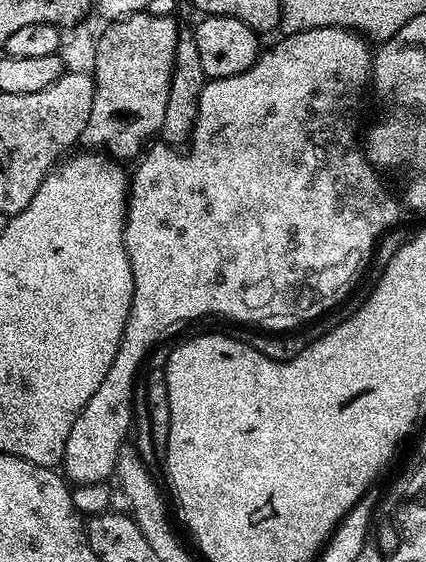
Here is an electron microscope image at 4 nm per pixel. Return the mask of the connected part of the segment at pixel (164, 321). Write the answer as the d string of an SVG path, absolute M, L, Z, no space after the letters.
M340 26L303 30L281 39L273 50L265 49L255 64L246 68L246 72L205 81L196 109L196 125L192 127L190 145L187 147L189 150L185 154L179 154L175 145L159 144L152 151L149 149L135 163L137 166L133 174L131 171L128 208L124 215L124 247L134 276L134 296L120 347L114 356L114 364L110 364L106 380L98 384L98 392L94 392L94 396L86 400L86 408L78 412L70 428L70 436L66 436L62 473L69 483L85 486L95 482L108 482L115 475L116 461L121 450L125 449L127 442L124 441L127 440L128 429L132 426L132 385L136 382L136 373L139 372L140 365L146 362L150 351L159 347L160 341L171 330L176 330L187 322L196 322L199 318L257 322L260 325L257 327L264 332L292 332L297 328L304 328L307 322L312 322L315 318L323 319L349 297L348 289L351 288L356 273L363 266L365 269L369 265L376 243L399 223L396 221L400 218L402 206L397 195L395 198L384 187L384 182L380 179L383 177L375 166L368 163L368 156L358 145L358 138L356 142L356 118L352 115L352 110L359 108L364 86L366 90L370 82L374 54L371 49L368 51L369 39L357 34L355 30L343 30Z

